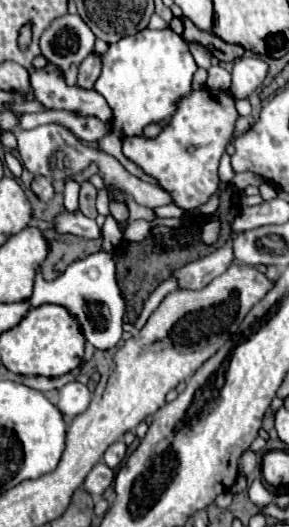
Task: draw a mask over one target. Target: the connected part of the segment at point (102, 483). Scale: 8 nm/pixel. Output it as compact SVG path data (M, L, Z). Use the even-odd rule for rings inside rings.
M97 462L97 464L93 466L93 470L87 474L87 478L85 478L85 482L83 482L83 488L85 488L85 492L89 492L91 496L101 496L101 494L109 488L109 484L113 482L113 478L115 478L113 470L107 468L103 462Z

